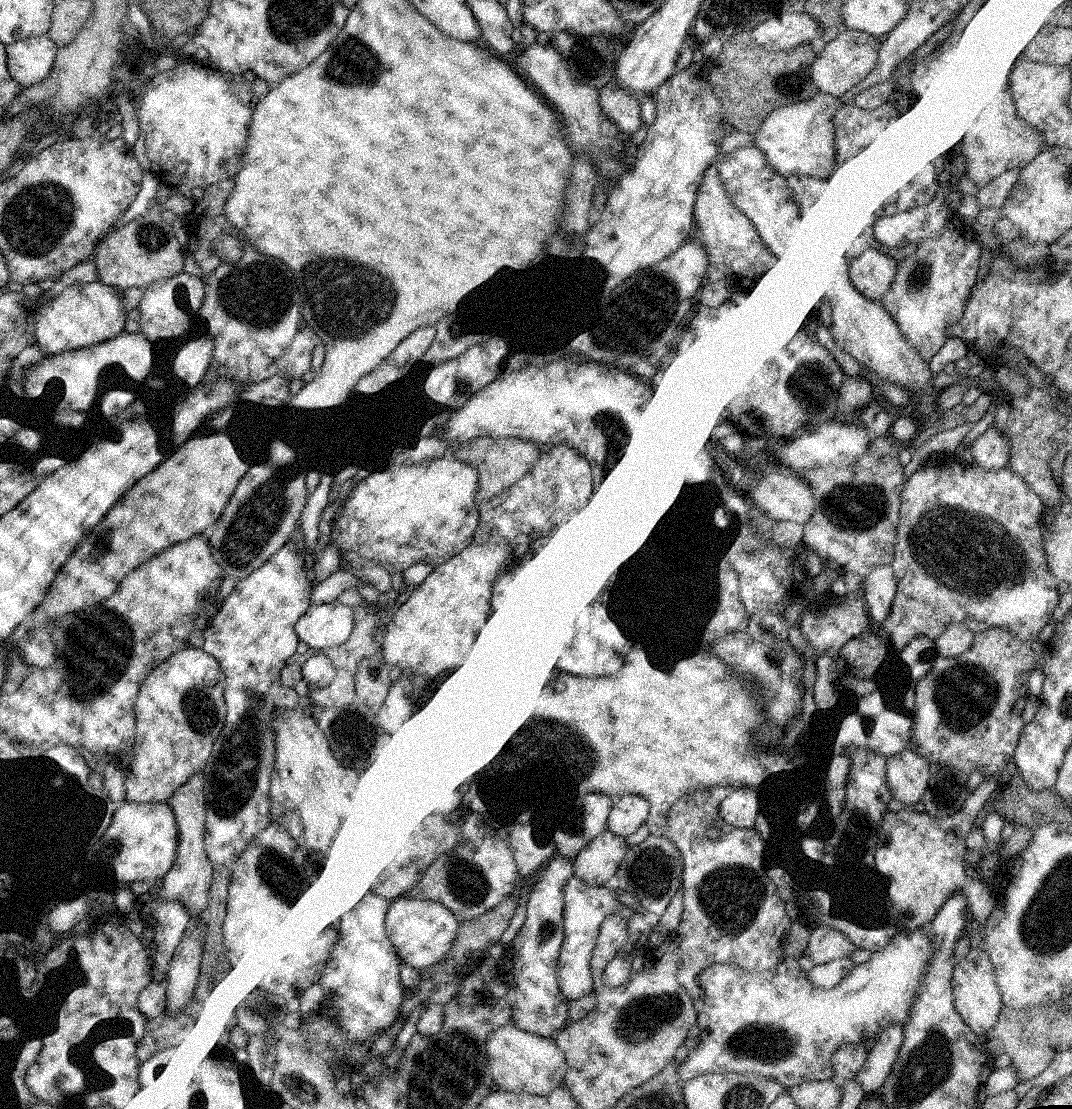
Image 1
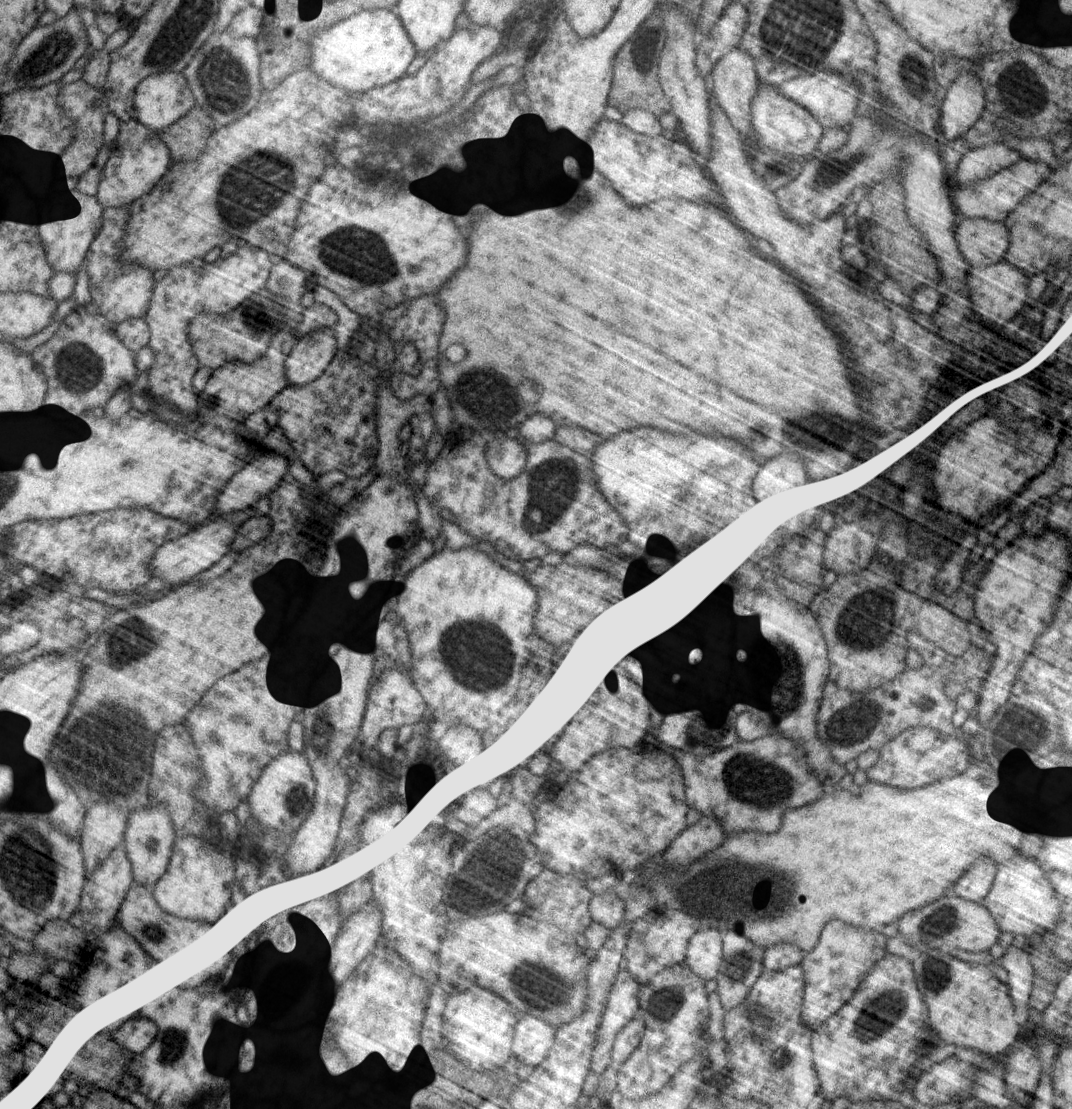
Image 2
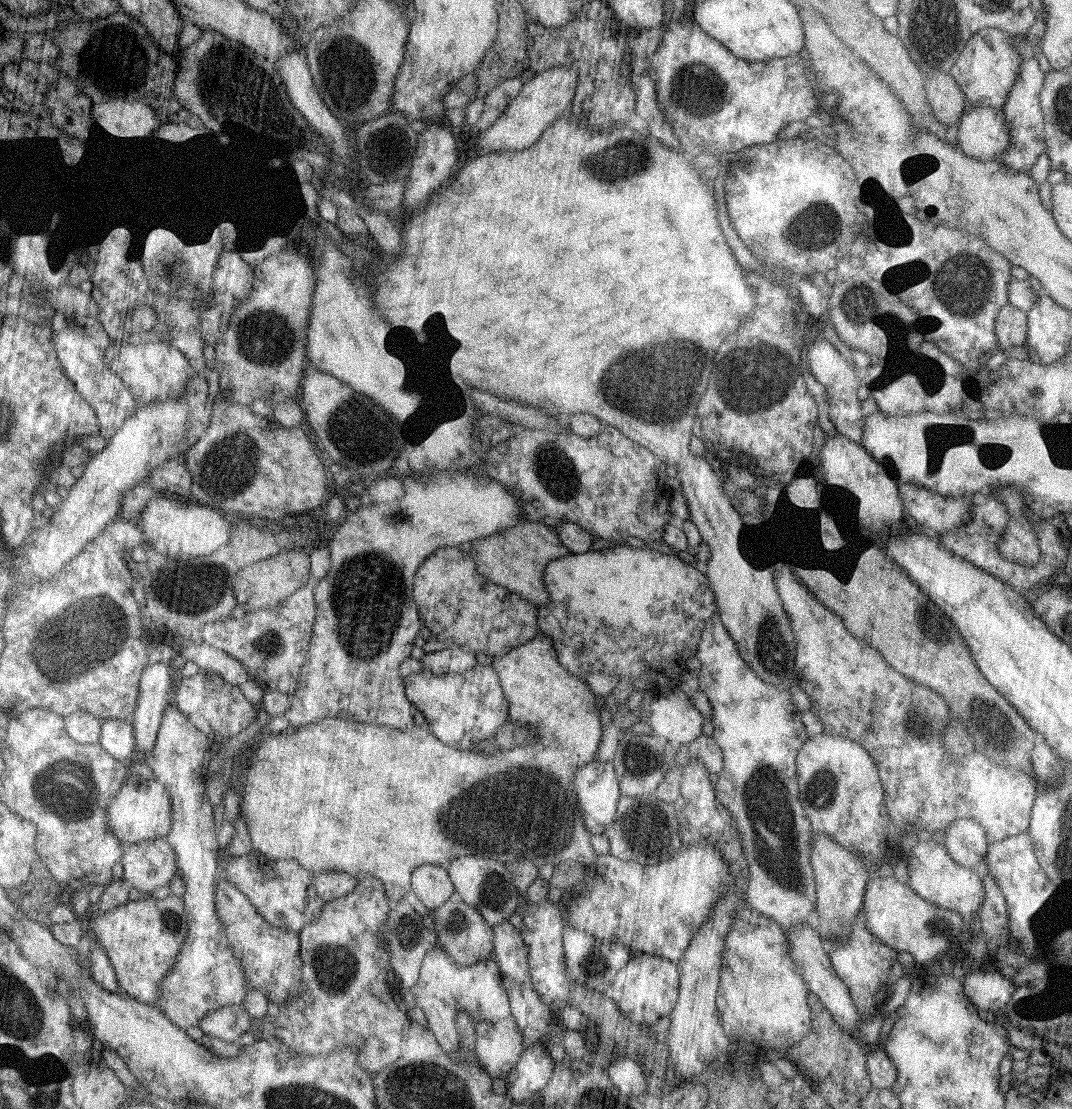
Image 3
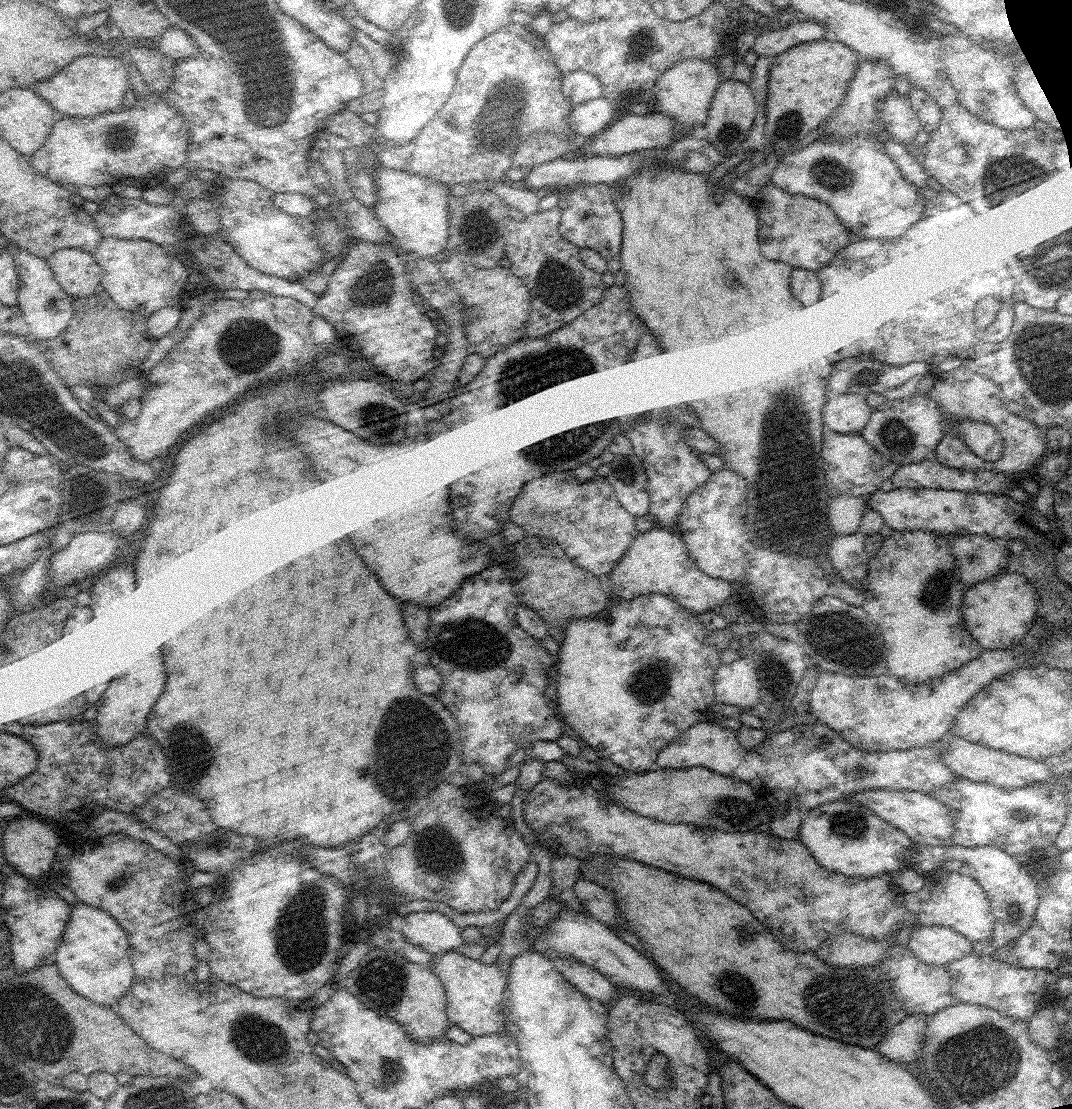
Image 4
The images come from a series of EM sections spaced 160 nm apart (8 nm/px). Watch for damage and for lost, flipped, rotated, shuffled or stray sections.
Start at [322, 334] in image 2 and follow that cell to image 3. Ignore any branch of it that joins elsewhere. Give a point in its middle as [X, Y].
[827, 366]

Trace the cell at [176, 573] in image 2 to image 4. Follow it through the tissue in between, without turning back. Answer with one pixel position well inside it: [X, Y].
[573, 933]

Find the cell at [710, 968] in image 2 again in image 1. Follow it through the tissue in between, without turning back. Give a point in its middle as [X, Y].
[629, 813]

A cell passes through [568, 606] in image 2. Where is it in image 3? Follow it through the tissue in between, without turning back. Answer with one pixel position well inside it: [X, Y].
[514, 559]

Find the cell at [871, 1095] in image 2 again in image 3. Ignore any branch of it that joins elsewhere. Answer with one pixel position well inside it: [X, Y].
[270, 956]

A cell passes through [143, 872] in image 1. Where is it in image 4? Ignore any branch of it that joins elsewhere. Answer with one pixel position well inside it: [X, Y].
[1011, 886]

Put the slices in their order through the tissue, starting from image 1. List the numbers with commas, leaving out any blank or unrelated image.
1, 3, 4, 2

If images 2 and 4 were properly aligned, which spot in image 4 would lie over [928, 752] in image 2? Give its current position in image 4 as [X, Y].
[579, 216]

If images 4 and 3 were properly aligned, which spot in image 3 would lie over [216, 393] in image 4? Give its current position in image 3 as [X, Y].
[302, 295]

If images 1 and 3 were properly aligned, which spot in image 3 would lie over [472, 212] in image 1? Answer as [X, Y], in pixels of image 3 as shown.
[527, 305]

